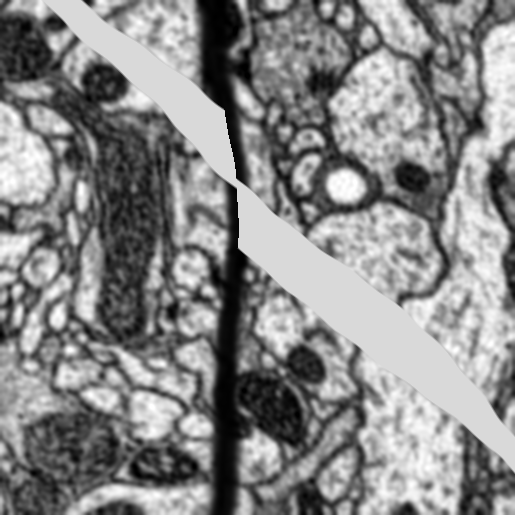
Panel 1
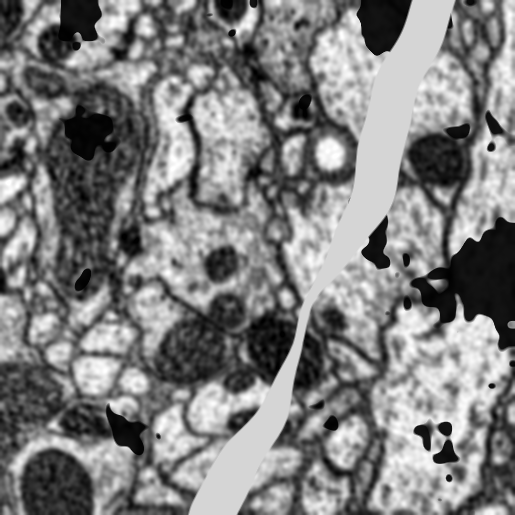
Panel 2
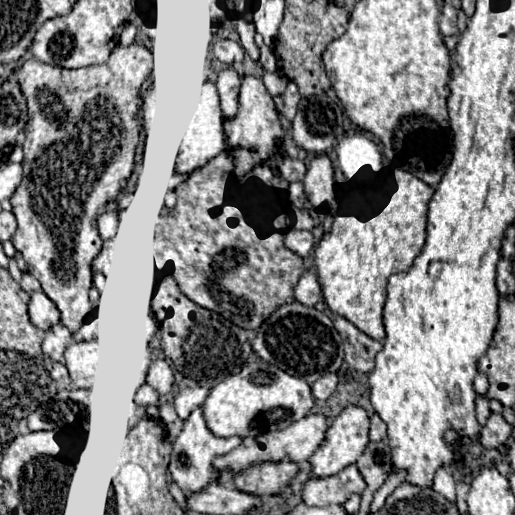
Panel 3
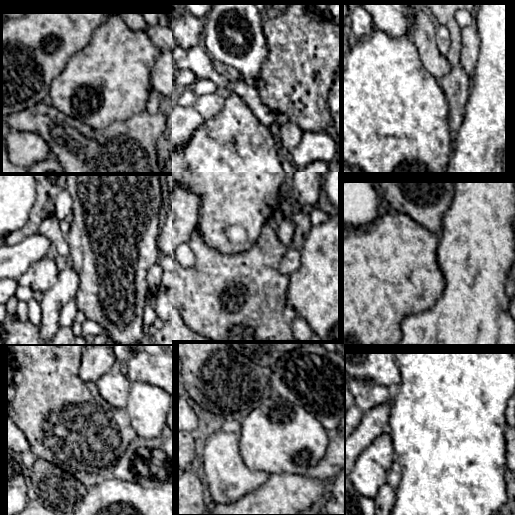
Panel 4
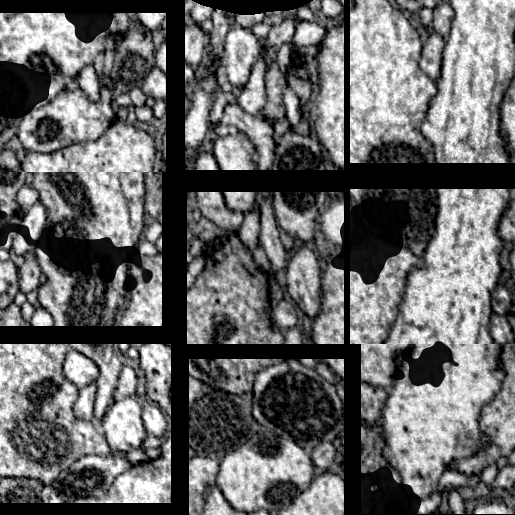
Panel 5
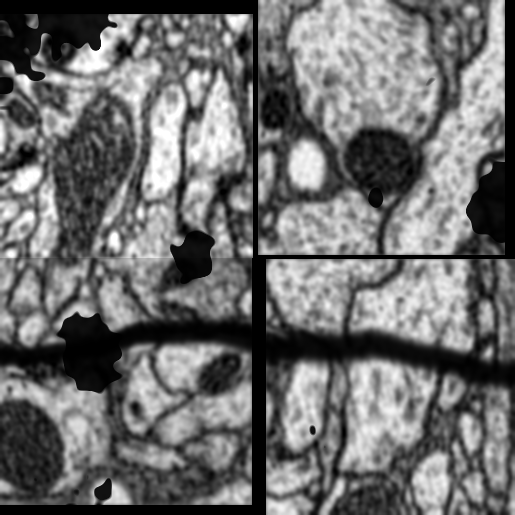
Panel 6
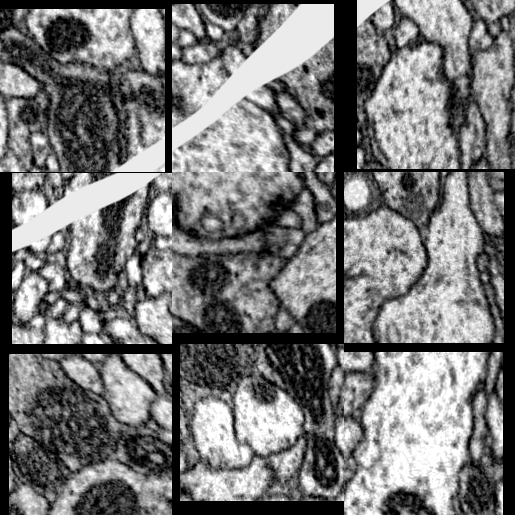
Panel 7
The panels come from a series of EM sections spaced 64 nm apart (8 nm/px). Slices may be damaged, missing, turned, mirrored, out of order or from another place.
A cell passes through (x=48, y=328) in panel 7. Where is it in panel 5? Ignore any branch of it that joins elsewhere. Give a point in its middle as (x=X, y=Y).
(x=78, y=368)

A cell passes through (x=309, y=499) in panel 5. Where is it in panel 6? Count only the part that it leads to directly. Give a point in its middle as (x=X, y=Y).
(x=236, y=409)

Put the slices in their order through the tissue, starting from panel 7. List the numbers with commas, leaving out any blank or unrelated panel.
7, 1, 4, 2, 6, 3, 5

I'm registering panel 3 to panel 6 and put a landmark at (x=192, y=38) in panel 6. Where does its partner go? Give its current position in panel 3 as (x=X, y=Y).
(x=220, y=36)

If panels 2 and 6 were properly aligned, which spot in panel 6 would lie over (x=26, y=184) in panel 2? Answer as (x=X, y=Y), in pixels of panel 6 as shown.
(x=33, y=182)

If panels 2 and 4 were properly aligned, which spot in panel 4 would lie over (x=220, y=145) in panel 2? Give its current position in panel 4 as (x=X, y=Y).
(x=231, y=178)

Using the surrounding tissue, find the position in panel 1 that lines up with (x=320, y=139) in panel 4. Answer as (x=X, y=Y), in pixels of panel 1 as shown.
(x=313, y=137)

